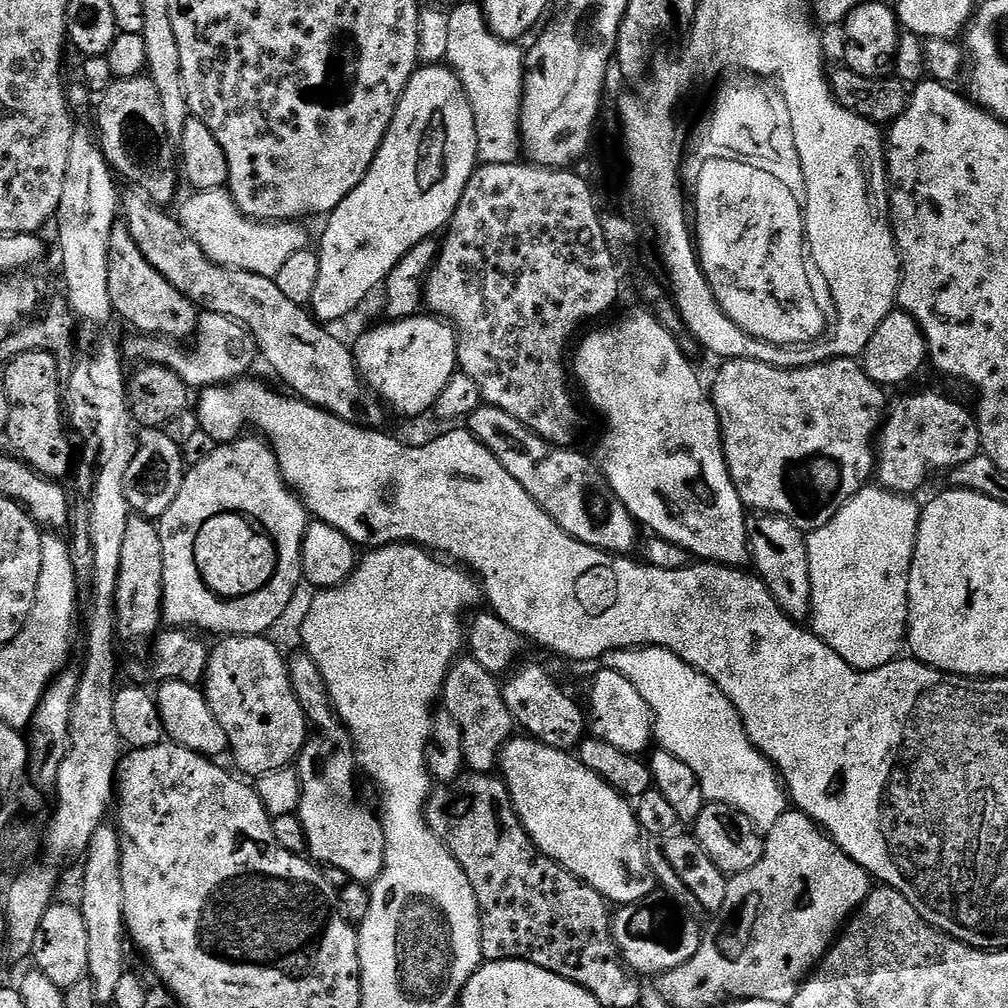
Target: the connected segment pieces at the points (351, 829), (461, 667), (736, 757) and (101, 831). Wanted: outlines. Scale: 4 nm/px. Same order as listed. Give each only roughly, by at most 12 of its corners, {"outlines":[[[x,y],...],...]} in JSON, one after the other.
{"outlines":[[[314,658],[287,662],[309,735],[298,757],[307,855],[371,885],[384,828],[356,801],[352,737]],[[457,658],[442,704],[465,765],[491,773],[513,735],[501,681]],[[670,650],[608,652],[705,801],[766,834],[790,801],[718,686]],[[100,825],[86,849],[78,907],[88,975],[101,1006],[124,968],[119,831]]]}

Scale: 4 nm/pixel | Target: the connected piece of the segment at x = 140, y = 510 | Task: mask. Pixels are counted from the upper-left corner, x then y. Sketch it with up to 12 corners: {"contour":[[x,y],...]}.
{"contour":[[159,428],[139,433],[125,477],[131,511],[153,522],[174,506],[183,450]]}

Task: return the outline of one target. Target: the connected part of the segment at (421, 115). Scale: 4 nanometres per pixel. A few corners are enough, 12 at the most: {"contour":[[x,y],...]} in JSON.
{"contour":[[443,63],[417,67],[327,217],[310,305],[350,315],[447,229],[479,158]]}

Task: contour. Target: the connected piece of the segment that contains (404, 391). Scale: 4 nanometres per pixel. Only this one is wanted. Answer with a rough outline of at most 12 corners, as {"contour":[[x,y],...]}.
{"contour":[[431,314],[354,344],[363,383],[400,416],[431,413],[458,370]]}

